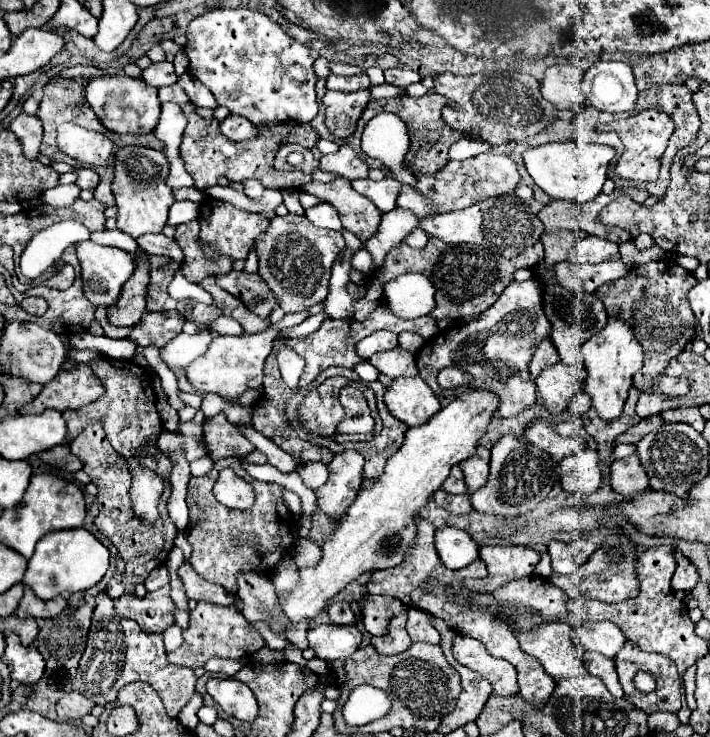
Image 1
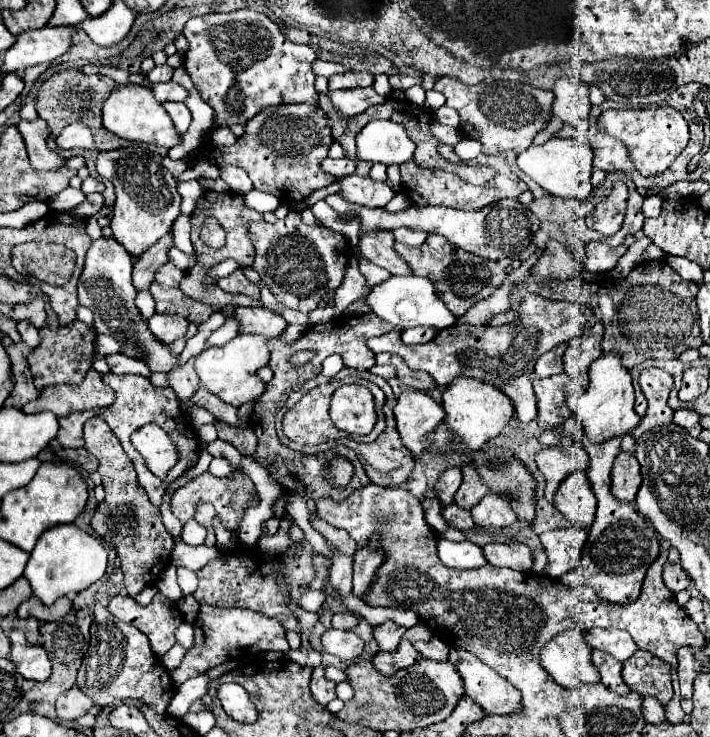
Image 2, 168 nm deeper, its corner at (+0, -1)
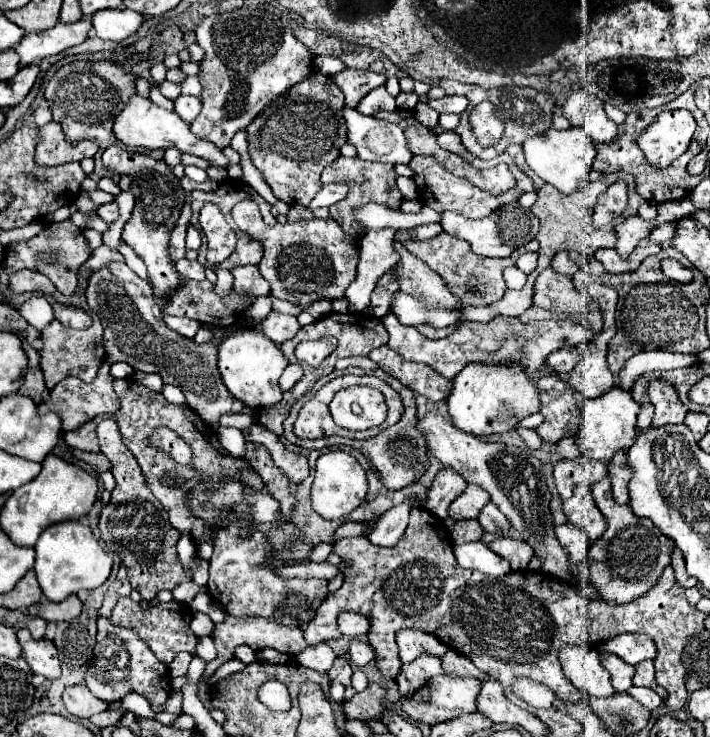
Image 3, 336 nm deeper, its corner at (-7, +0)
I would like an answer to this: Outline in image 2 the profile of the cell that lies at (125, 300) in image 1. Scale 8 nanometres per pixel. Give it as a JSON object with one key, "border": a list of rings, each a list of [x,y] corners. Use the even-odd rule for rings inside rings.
{"border":[[[167,233],[163,239],[159,239],[153,247],[149,247],[133,267],[133,285],[137,291],[147,289],[153,281],[155,271],[169,261],[167,251],[173,247],[173,233]]]}

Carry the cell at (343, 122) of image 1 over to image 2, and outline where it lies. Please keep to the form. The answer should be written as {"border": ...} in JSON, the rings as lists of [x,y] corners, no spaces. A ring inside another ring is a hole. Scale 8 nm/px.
{"border":[[[373,87],[367,89],[347,89],[347,91],[331,91],[329,99],[337,107],[343,117],[355,117],[363,113],[371,105],[383,103],[383,97],[375,93]]]}

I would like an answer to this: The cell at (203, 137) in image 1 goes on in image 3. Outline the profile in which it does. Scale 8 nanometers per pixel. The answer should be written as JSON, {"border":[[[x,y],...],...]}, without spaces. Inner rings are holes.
{"border":[[[314,70],[310,74],[310,80],[302,80],[298,86],[292,86],[286,94],[266,106],[266,110],[262,110],[262,114],[258,114],[254,122],[246,128],[252,164],[262,172],[274,196],[282,198],[286,204],[308,206],[316,192],[322,188],[322,170],[340,156],[340,146],[346,142],[346,122],[342,118],[342,106],[344,94],[338,90],[338,86],[334,86],[332,78]]]}

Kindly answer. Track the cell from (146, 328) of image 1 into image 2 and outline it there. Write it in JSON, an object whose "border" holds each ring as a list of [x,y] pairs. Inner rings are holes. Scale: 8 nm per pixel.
{"border":[[[155,313],[149,319],[149,329],[153,331],[153,335],[167,345],[171,345],[175,339],[183,337],[187,333],[187,327],[189,327],[189,321],[179,317],[179,315],[159,315],[159,313]]]}

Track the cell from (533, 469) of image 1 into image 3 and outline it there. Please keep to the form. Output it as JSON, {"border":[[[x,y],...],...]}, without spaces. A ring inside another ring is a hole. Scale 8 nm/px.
{"border":[[[488,502],[482,510],[480,510],[480,516],[478,516],[478,522],[480,526],[486,530],[486,532],[492,532],[496,536],[502,536],[510,530],[510,522],[506,520],[506,516],[498,510],[498,506],[494,506],[492,502]]]}

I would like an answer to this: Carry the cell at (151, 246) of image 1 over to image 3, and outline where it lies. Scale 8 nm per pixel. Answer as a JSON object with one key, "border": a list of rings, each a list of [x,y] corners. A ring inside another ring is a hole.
{"border":[[[178,260],[176,262],[176,270],[184,276],[184,278],[190,278],[190,280],[202,280],[204,278],[204,266],[198,262],[198,260]]]}

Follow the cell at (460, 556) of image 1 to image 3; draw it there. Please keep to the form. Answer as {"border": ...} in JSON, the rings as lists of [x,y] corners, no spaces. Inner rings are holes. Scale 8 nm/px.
{"border":[[[482,542],[458,544],[452,550],[454,550],[454,556],[462,568],[480,570],[480,572],[490,574],[490,576],[502,576],[502,574],[508,574],[508,570],[510,570],[508,562],[502,556],[494,554]]]}

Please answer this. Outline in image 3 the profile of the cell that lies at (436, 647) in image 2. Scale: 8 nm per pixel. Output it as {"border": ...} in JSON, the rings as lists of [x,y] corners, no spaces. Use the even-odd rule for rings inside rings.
{"border":[[[448,650],[442,656],[442,668],[450,676],[474,676],[474,678],[484,678],[484,674],[470,662],[470,658],[458,654],[456,650]]]}

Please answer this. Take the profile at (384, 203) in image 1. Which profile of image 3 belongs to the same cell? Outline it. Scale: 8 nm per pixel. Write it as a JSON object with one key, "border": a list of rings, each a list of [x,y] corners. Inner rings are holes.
{"border":[[[334,182],[334,184],[324,184],[322,190],[316,194],[316,198],[310,202],[310,210],[316,210],[320,206],[332,206],[340,200],[346,198],[350,186],[346,182]]]}

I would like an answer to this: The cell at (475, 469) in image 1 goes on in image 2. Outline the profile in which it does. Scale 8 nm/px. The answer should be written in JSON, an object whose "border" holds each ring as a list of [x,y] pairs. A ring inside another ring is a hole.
{"border":[[[463,463],[461,471],[463,471],[463,483],[461,483],[459,491],[455,493],[453,503],[459,505],[459,507],[463,507],[463,509],[471,509],[471,507],[475,507],[489,493],[489,489],[483,487],[481,477],[477,475],[475,467]]]}

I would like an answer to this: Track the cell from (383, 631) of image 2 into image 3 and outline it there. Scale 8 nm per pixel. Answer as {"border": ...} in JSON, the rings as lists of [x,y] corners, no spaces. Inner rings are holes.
{"border":[[[398,630],[396,632],[396,644],[398,644],[398,656],[404,664],[412,662],[418,654],[428,652],[428,654],[436,654],[442,656],[446,654],[446,646],[442,642],[438,642],[438,638],[434,638],[432,634],[426,634],[422,630]]]}

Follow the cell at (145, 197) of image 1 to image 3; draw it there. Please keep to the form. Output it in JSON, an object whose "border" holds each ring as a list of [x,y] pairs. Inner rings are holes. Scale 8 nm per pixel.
{"border":[[[112,144],[104,150],[102,162],[108,170],[112,170],[120,176],[132,178],[130,192],[136,198],[136,206],[132,210],[130,220],[126,222],[126,226],[122,230],[122,240],[144,260],[154,292],[158,296],[166,298],[166,294],[170,294],[170,290],[174,290],[182,284],[182,276],[174,270],[174,264],[170,262],[168,250],[166,250],[170,232],[174,230],[182,204],[184,204],[184,190],[180,186],[180,180],[172,174],[170,166],[164,160],[156,160],[156,158],[152,158],[148,154],[140,154],[140,152],[128,152],[116,144]]]}

